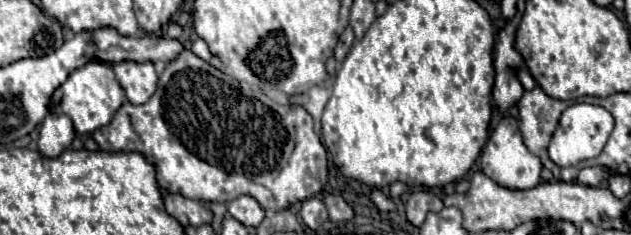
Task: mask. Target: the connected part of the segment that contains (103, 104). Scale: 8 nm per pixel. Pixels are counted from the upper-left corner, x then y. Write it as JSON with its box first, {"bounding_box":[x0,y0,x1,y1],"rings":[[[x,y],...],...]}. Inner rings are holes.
{"bounding_box":[52,61,125,135],"rings":[[[89,61],[87,65],[75,69],[67,81],[55,90],[59,92],[61,98],[56,100],[56,93],[52,96],[52,102],[57,104],[65,115],[71,117],[75,133],[83,135],[83,133],[91,133],[103,125],[107,125],[115,111],[121,107],[121,103],[125,101],[125,93],[121,89],[121,85],[115,81],[115,73],[109,67],[109,63],[103,61]]]}

